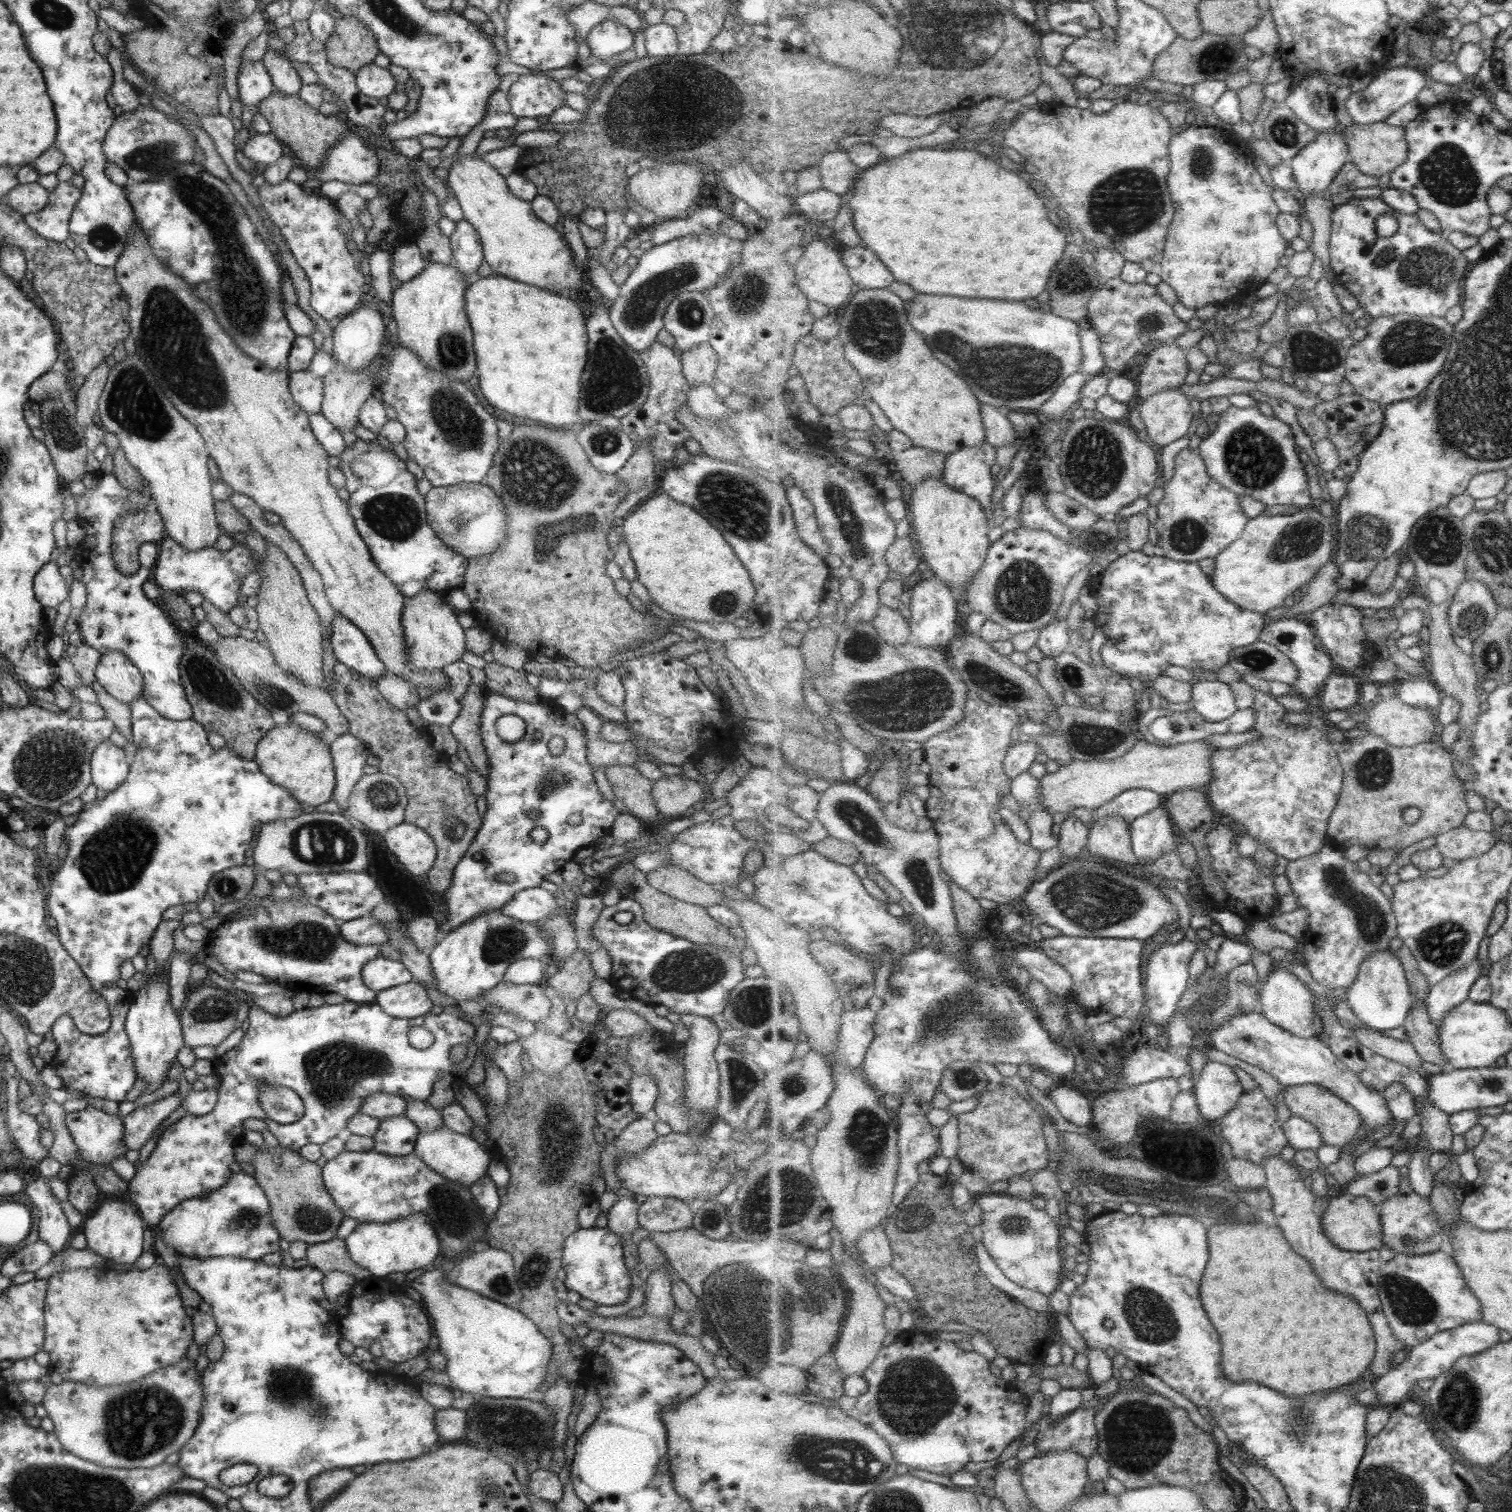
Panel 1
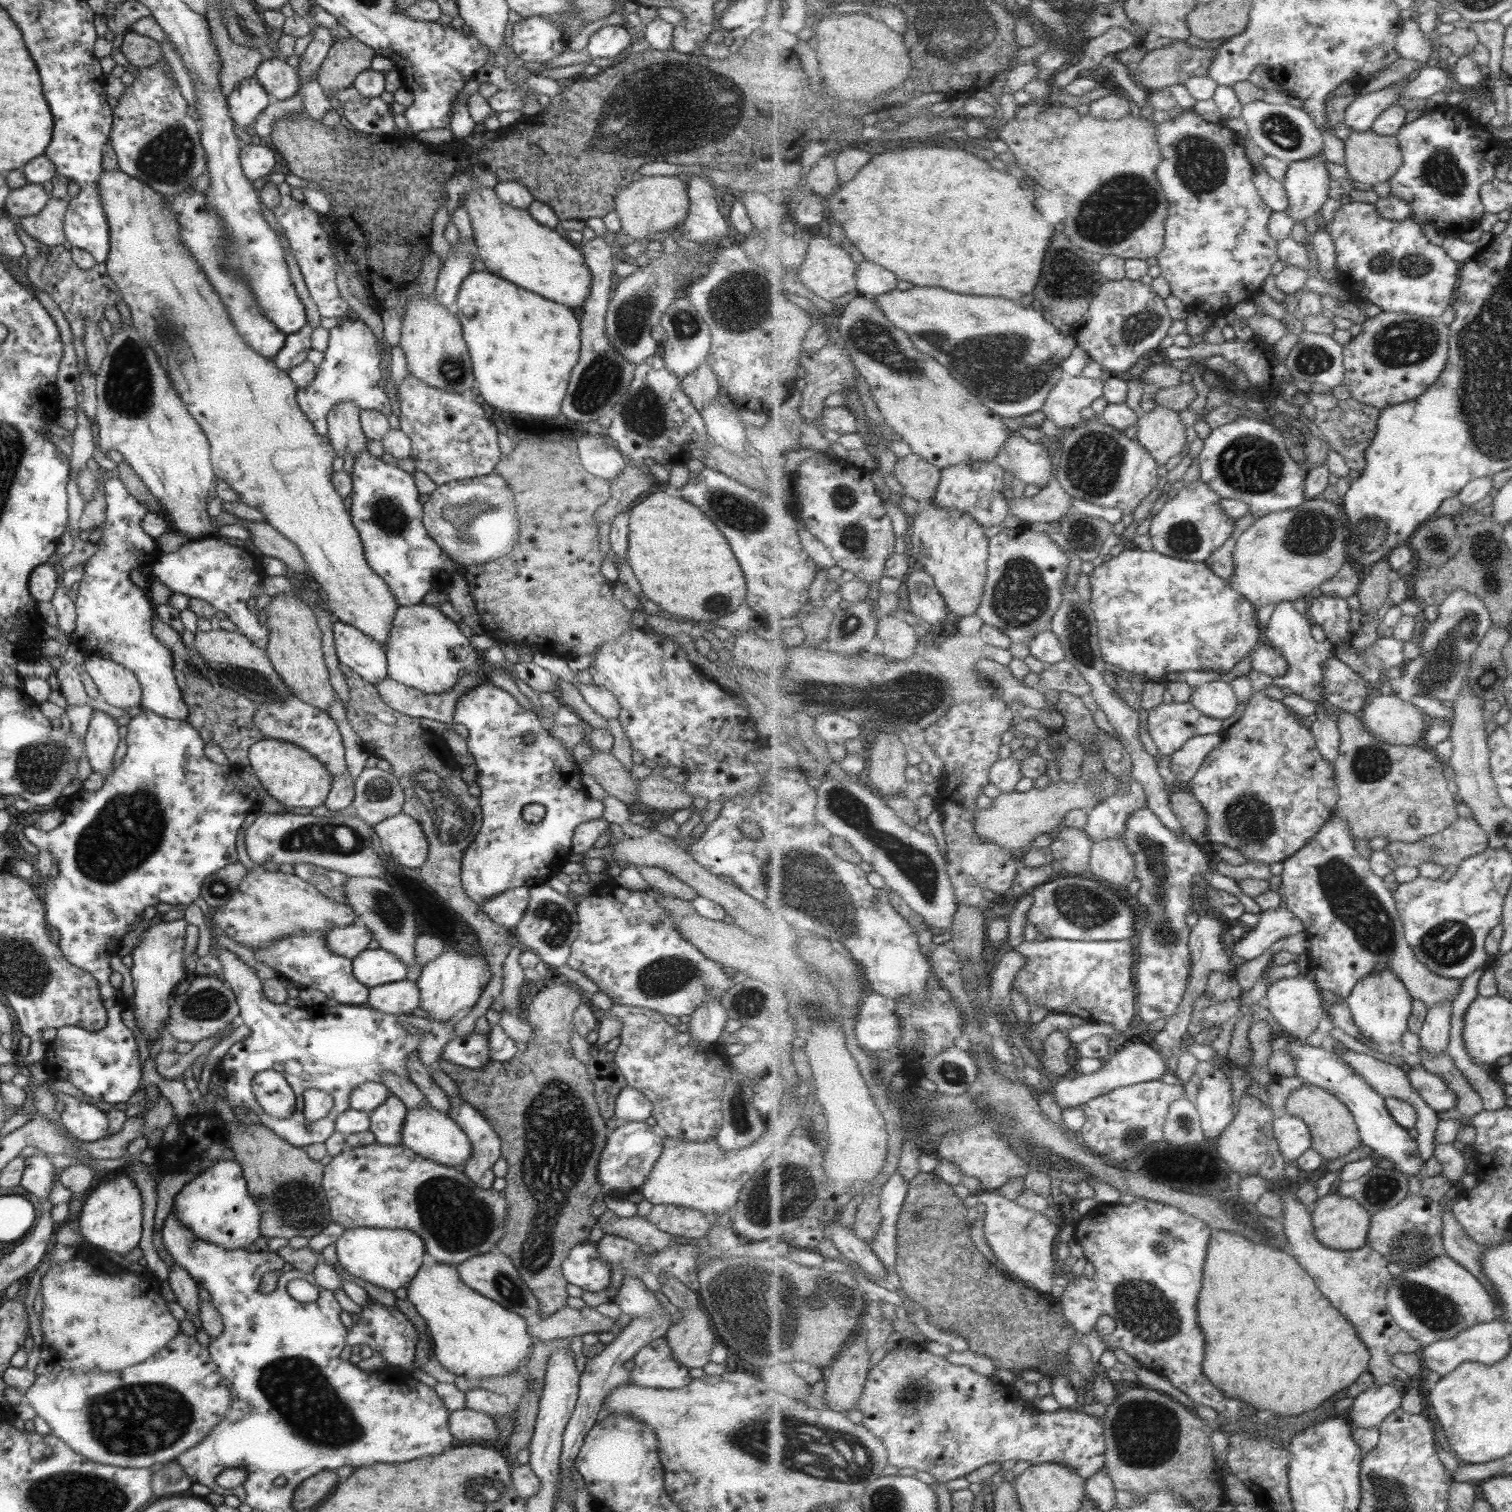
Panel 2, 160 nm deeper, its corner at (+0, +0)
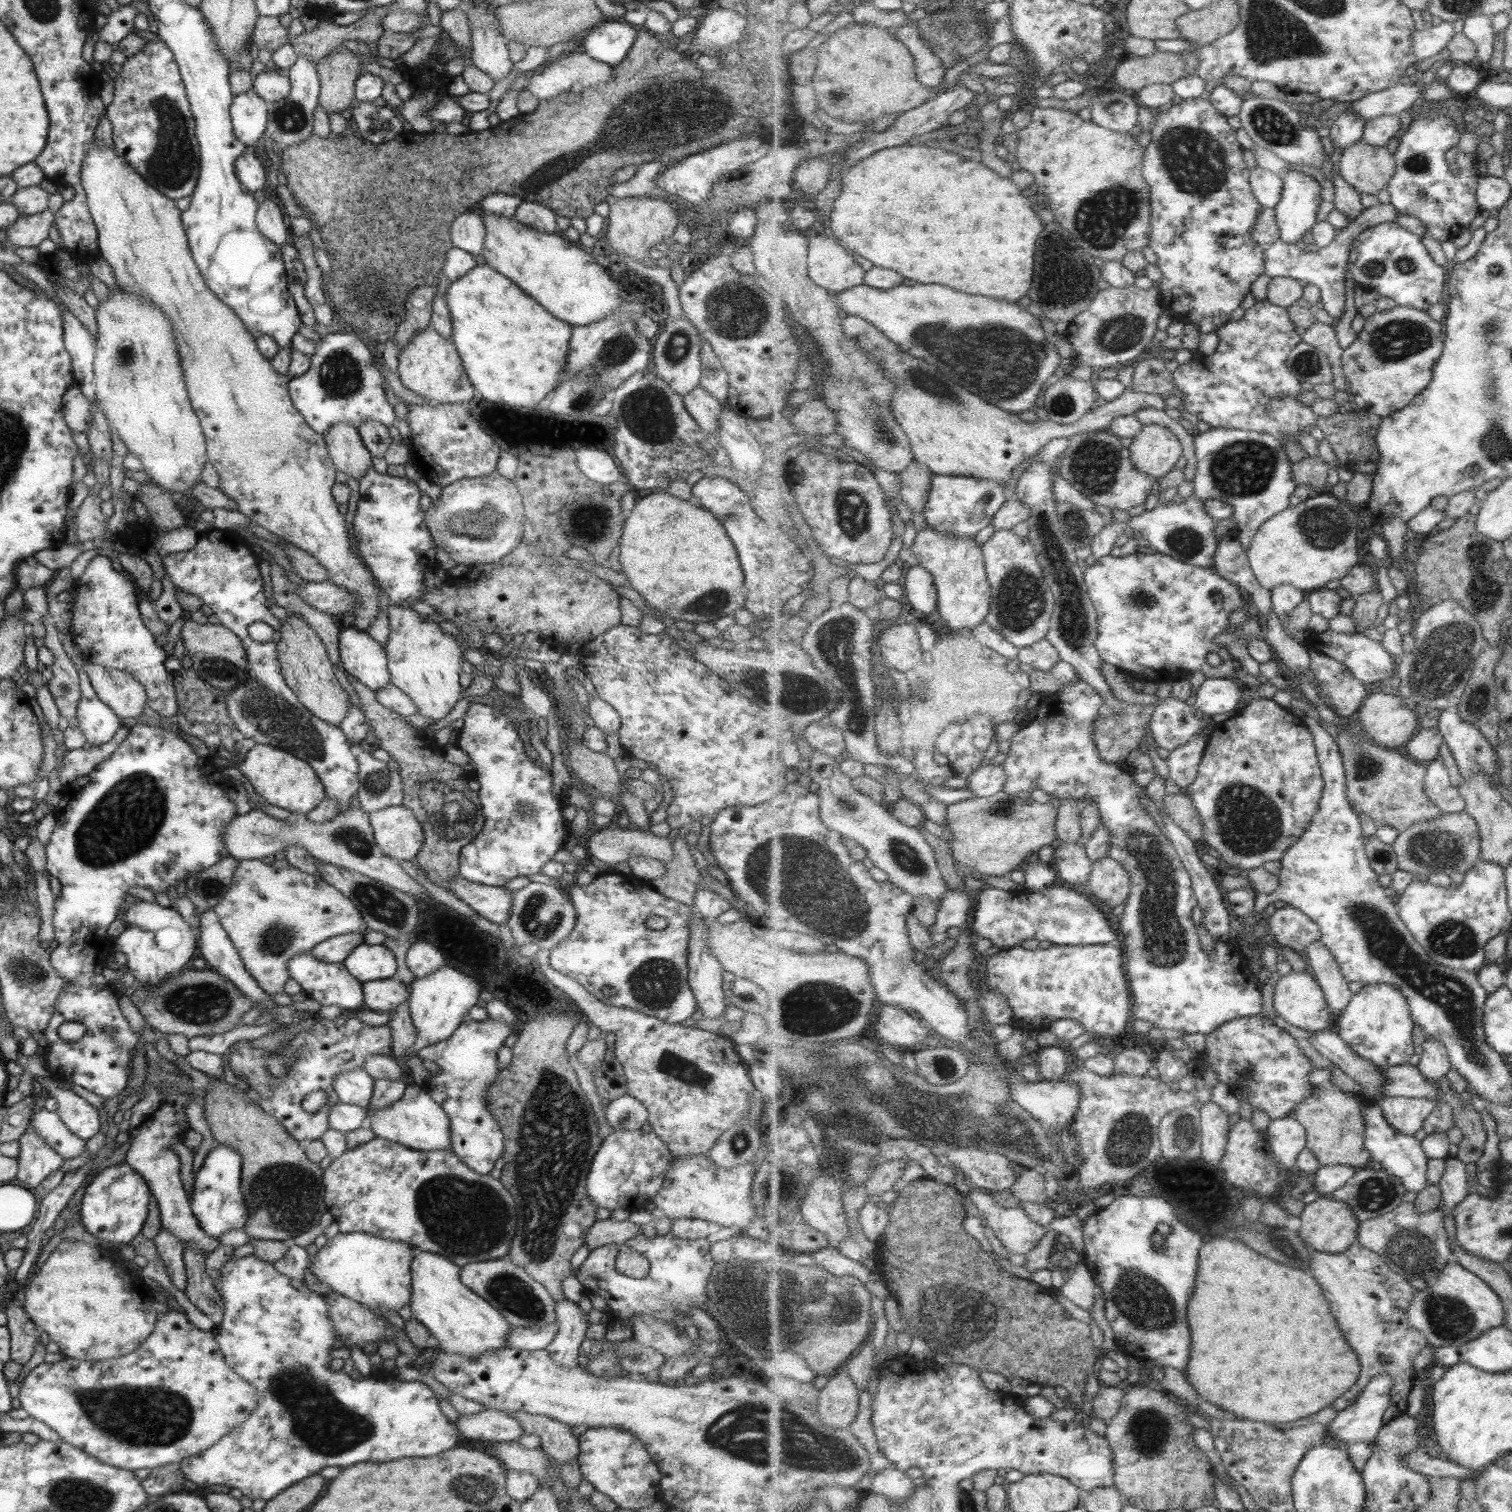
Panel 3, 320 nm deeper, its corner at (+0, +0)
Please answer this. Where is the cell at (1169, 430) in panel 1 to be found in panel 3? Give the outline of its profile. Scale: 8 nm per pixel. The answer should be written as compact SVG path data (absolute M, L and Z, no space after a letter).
M1145 424L1128 447L1132 463L1160 482L1183 458L1183 446L1171 428L1161 424Z

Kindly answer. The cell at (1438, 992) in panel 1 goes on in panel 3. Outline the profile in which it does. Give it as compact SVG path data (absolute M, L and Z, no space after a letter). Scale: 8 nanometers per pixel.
M1427 1039L1422 1048L1423 1052L1418 1068L1429 1080L1440 1086L1442 1078L1447 1076L1447 1072L1452 1068L1447 1046L1440 1040Z

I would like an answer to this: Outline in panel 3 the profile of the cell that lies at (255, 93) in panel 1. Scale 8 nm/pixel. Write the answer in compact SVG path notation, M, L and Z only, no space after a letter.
M251 90L235 95L229 111L233 136L253 151L255 142L265 137L266 103Z

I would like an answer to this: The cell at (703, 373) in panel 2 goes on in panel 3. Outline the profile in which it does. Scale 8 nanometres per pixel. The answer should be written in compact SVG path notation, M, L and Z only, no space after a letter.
M696 386L691 392L682 396L682 403L689 416L703 432L713 436L718 434L717 417L722 408L715 397Z

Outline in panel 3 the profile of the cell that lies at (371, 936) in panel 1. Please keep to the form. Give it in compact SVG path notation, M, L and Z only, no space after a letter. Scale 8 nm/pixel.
M361 932L343 933L341 936L333 935L331 938L316 944L310 950L310 955L315 960L324 961L327 964L342 963L353 948L364 942L363 935Z

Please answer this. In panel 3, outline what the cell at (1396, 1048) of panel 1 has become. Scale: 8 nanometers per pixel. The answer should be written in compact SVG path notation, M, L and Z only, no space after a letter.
M1312 942L1301 954L1316 977L1333 1014L1341 1018L1354 996L1355 987L1347 983L1336 956L1321 942Z

